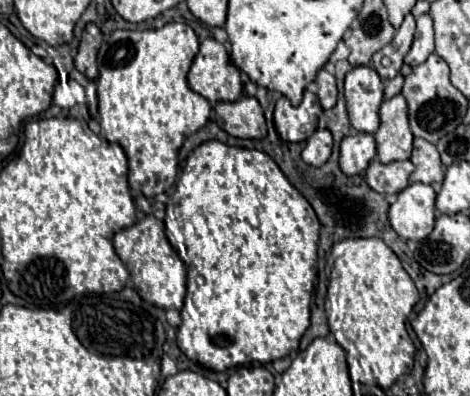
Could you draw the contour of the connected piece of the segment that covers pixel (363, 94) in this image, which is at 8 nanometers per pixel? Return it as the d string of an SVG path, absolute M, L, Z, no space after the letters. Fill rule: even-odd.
M357 66L345 76L345 102L351 126L357 132L373 134L379 128L383 82L371 66Z

